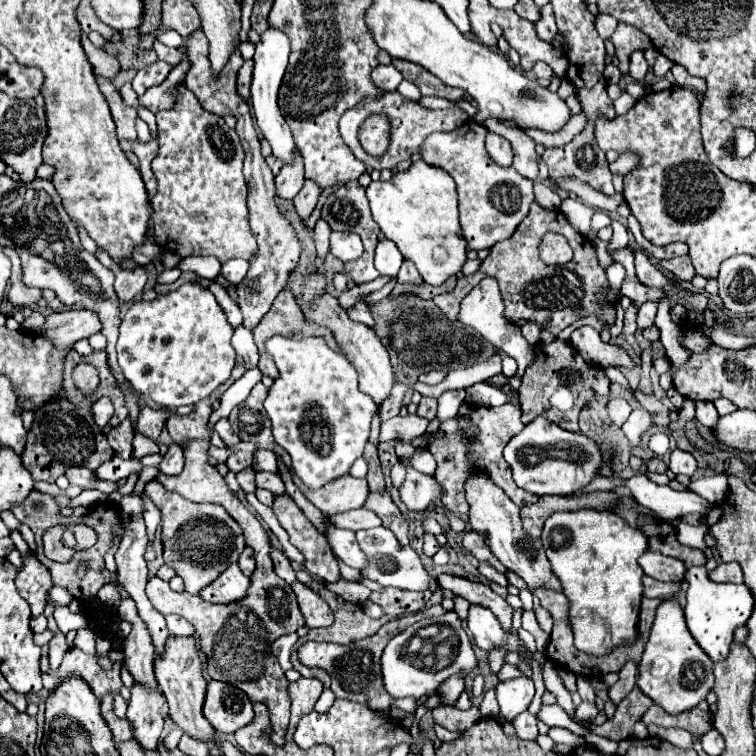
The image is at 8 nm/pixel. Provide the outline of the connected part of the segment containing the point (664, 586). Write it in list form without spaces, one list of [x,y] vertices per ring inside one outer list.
[[[648,575],[642,577],[642,585],[644,585],[644,597],[660,597],[660,595],[676,595],[680,585],[676,583],[662,583],[656,579],[650,579]]]

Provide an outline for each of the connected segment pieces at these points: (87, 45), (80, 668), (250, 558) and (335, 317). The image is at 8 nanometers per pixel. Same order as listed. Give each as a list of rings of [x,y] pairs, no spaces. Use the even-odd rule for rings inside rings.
[[[82,35],[82,47],[84,47],[86,57],[88,57],[90,65],[94,67],[96,75],[102,75],[102,77],[108,77],[108,79],[114,79],[118,75],[120,63],[118,63],[118,59],[114,55],[106,53],[104,49],[94,47],[86,35]]]
[[[70,649],[64,655],[62,665],[58,667],[58,677],[62,681],[70,679],[70,677],[80,677],[84,679],[90,689],[94,691],[96,697],[102,697],[106,693],[118,693],[122,687],[122,679],[120,679],[120,671],[122,671],[122,661],[114,661],[110,669],[104,669],[98,665],[96,657],[86,655],[80,649]]]
[[[244,547],[244,551],[240,553],[240,559],[238,559],[238,565],[244,575],[250,577],[254,573],[254,553],[250,547]]]
[[[324,295],[324,299],[316,299],[316,303],[312,303],[310,307],[304,307],[300,303],[300,307],[302,307],[302,311],[304,311],[304,315],[306,315],[308,321],[324,325],[324,327],[328,327],[334,333],[334,339],[338,341],[342,353],[346,355],[346,359],[358,371],[360,391],[364,391],[366,395],[370,395],[380,405],[390,395],[390,391],[394,387],[394,373],[392,373],[388,351],[384,349],[384,345],[380,343],[380,339],[376,337],[376,333],[370,327],[352,321],[346,315],[346,309],[342,309],[342,305],[338,303],[338,299],[332,297],[332,295]]]

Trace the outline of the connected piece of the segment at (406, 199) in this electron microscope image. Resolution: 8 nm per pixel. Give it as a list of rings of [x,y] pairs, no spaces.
[[[422,159],[414,161],[412,167],[404,173],[394,173],[390,181],[372,181],[366,187],[366,197],[370,201],[372,217],[380,225],[386,239],[396,243],[400,253],[406,261],[412,261],[428,285],[442,285],[448,277],[458,275],[464,261],[466,261],[466,243],[460,235],[458,223],[458,199],[456,199],[456,185],[446,171],[424,163]]]

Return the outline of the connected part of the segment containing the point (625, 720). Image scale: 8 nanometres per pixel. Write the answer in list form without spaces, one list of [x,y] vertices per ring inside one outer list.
[[[634,687],[616,707],[616,715],[612,721],[606,721],[600,727],[594,727],[592,733],[622,741],[628,737],[634,737],[634,723],[640,721],[640,717],[650,709],[652,699],[648,699],[638,687]]]

